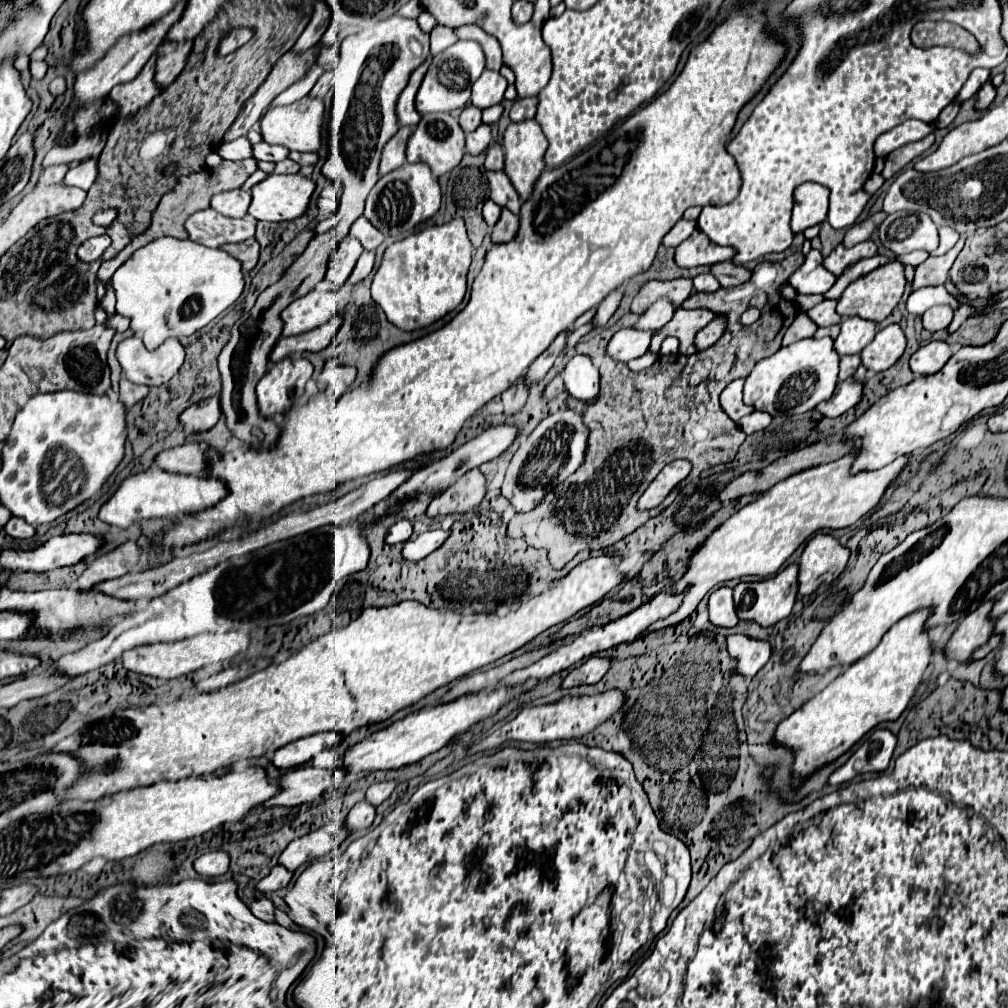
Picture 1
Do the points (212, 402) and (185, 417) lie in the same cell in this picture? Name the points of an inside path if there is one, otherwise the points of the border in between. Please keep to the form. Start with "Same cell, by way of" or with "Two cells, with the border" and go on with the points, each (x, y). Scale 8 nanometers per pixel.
Same cell, by way of (201, 414)

